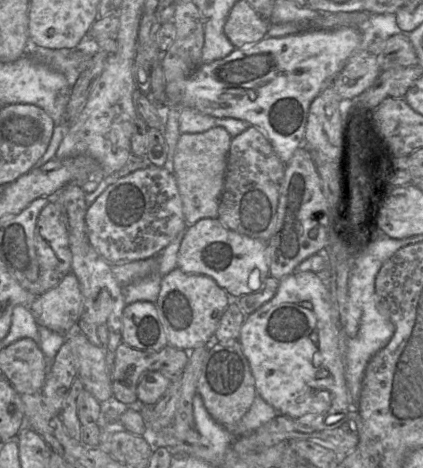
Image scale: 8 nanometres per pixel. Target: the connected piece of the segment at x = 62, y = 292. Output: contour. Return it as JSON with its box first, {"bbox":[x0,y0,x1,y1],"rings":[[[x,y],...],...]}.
{"bbox":[29,272,82,334],"rings":[[[73,272],[49,291],[37,296],[29,308],[39,326],[60,334],[71,332],[82,313],[82,293]]]}

